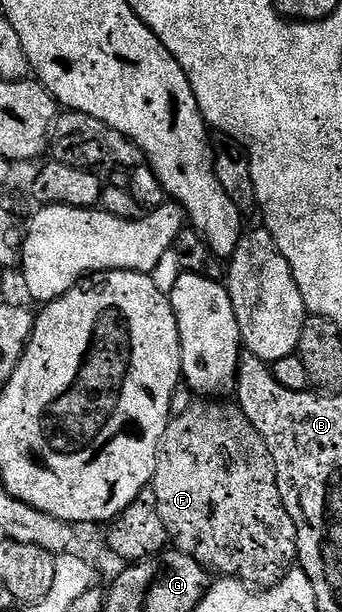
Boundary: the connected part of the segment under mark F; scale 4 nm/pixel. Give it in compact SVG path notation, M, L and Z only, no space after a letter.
M202 399L184 415L173 418L162 436L152 488L169 544L196 559L207 571L218 572L223 578L241 581L261 591L279 585L295 564L296 523L292 523L292 515L288 515L280 499L274 460L264 439L248 423L237 404Z

